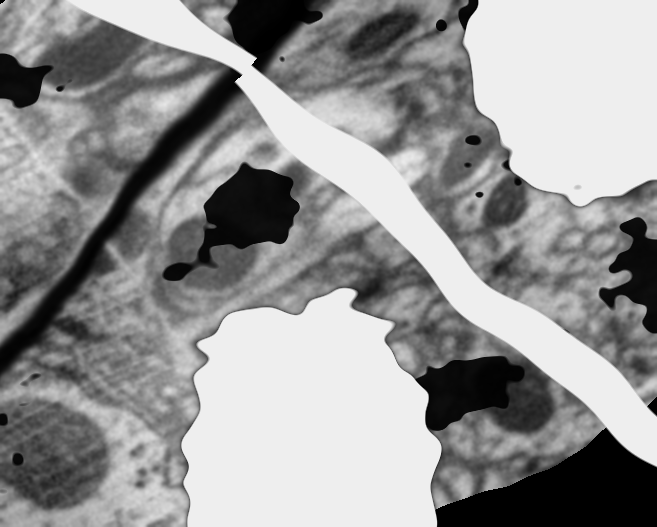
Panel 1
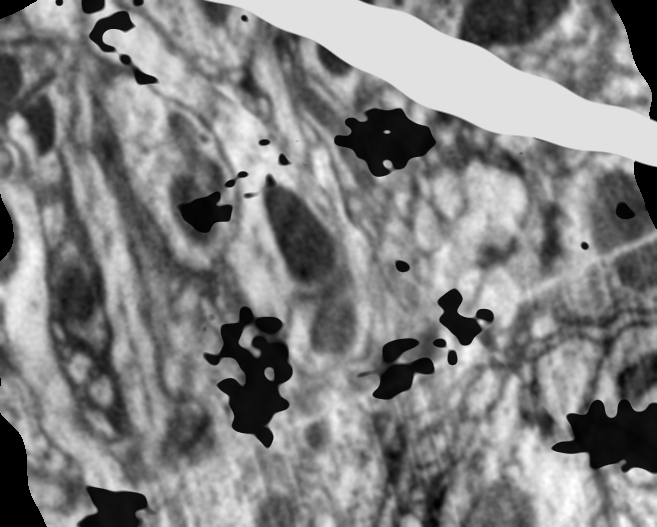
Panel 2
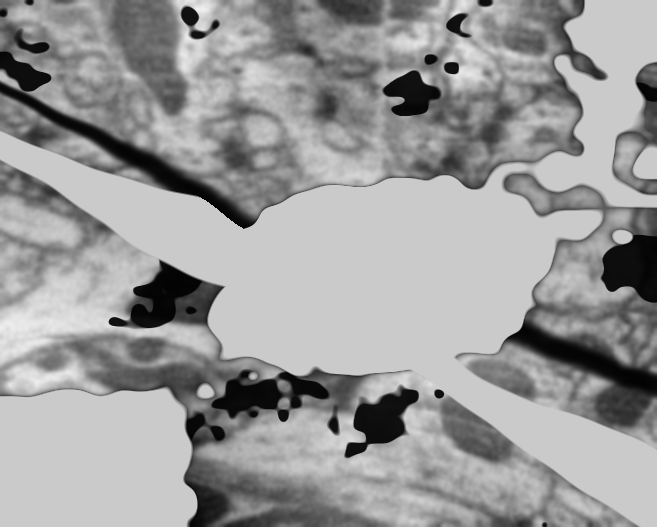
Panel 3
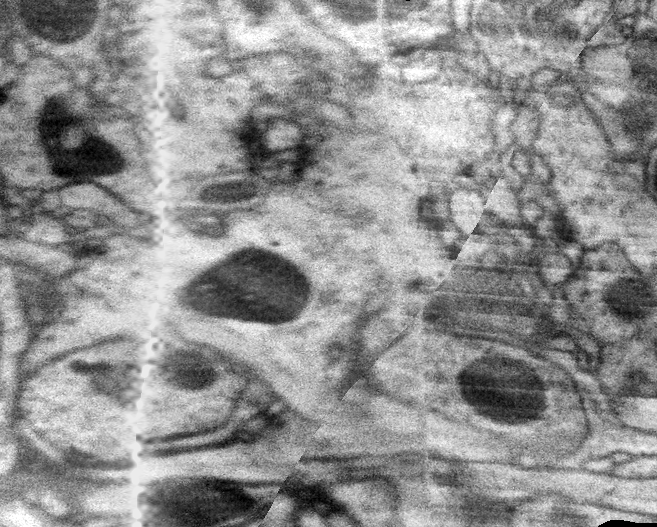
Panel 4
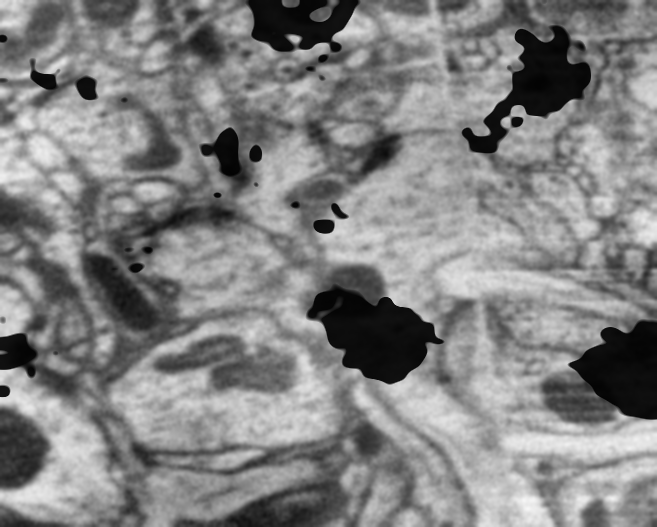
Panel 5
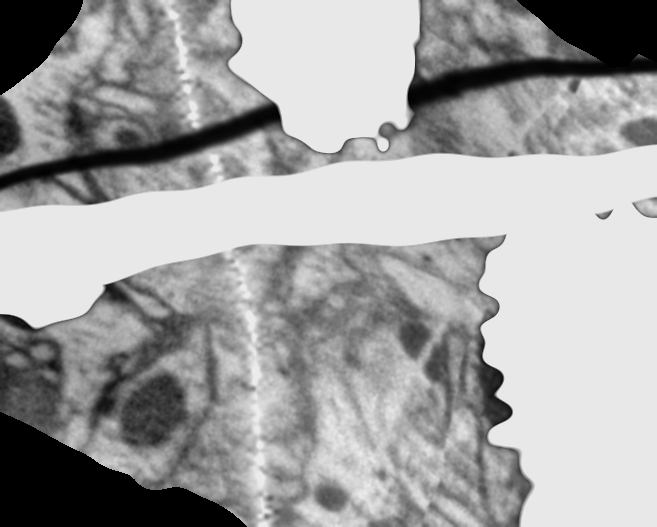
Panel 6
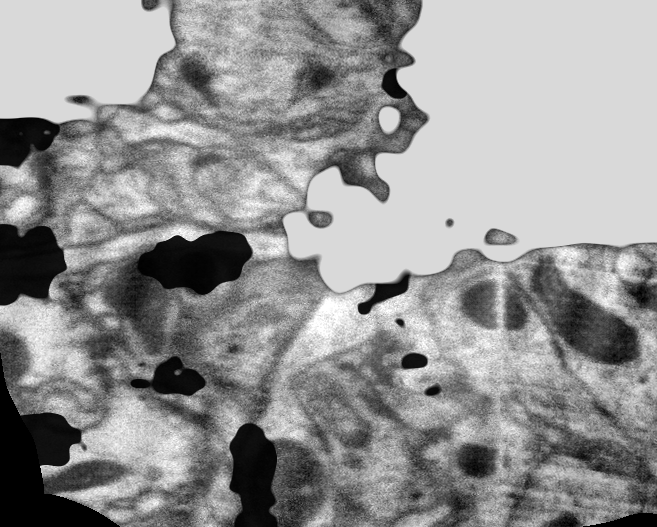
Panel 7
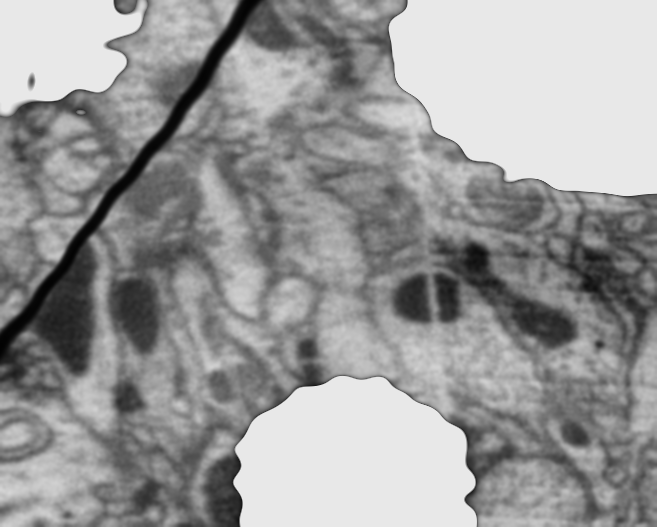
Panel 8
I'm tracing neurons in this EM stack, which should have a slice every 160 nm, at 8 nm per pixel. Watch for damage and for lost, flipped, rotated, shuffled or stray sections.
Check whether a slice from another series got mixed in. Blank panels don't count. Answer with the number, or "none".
none

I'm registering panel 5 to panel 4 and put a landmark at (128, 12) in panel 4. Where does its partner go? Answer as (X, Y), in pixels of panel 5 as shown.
(178, 4)

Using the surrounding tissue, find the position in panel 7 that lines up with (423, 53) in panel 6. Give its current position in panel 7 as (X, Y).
(345, 67)

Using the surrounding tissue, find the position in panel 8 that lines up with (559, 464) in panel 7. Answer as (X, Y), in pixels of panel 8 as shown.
(512, 455)

